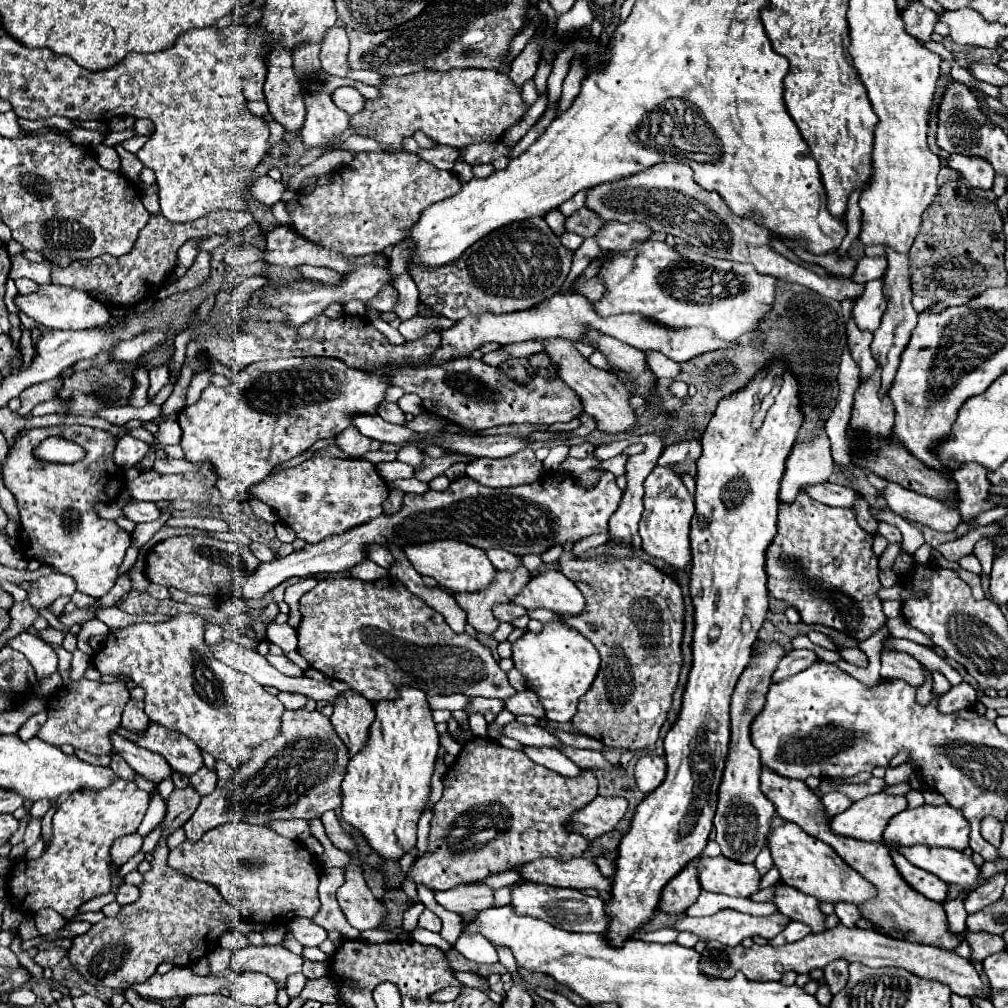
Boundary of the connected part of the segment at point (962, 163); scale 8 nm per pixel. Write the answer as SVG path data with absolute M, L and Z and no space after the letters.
M950 155L948 165L956 169L974 189L992 189L994 169L982 157Z

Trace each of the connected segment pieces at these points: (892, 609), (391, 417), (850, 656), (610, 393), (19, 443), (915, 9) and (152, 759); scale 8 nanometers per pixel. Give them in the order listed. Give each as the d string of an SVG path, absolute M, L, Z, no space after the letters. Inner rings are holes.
M884 600L882 602L882 611L888 619L902 616L902 603L896 600Z
M382 401L382 403L380 403L378 415L382 415L384 419L388 419L392 424L402 425L402 423L406 423L402 409L400 409L396 403L390 403L390 401Z
M858 647L855 648L838 648L837 652L845 661L859 667L867 667L869 664L868 657Z
M548 339L546 341L546 353L548 353L550 361L552 361L552 367L564 379L564 383L568 383L568 387L572 387L580 395L584 411L596 421L598 431L610 433L610 435L634 431L634 427L638 425L638 417L634 413L634 407L630 405L628 389L622 385L622 381L616 375L592 367L574 349L574 345L570 341L564 341L564 339Z
M82 425L38 427L14 441L2 465L2 481L12 491L20 513L18 547L22 555L28 561L36 559L56 573L72 577L76 589L90 597L102 597L114 587L118 567L130 547L130 533L120 529L114 521L100 519L92 509L98 503L114 501L124 489L124 471L112 461L114 445L116 439L102 429ZM52 435L80 443L86 457L72 465L40 461L34 449Z
M914 1L914 5L910 5L902 13L902 19L904 19L904 31L908 35L912 35L914 39L918 39L922 45L926 45L930 41L930 35L938 21L934 11L924 7L920 1Z
M110 735L110 741L116 753L124 757L124 761L144 779L152 783L160 783L172 777L172 767L168 765L168 761L164 761L164 757L160 757L160 753L152 753L140 745L132 745L132 741L120 735Z

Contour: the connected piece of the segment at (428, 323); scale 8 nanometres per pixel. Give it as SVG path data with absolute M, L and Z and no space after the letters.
M416 313L412 319L408 321L402 321L400 325L400 333L406 341L414 341L422 335L426 335L428 331L444 331L444 329L450 329L454 323L450 319L444 319L444 317L434 317L434 315L420 315Z

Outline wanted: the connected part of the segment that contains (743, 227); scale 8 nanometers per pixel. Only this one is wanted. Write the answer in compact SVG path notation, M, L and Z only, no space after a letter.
M660 163L628 179L596 185L588 189L586 207L596 211L604 221L648 221L654 231L680 237L710 257L750 263L762 275L772 275L786 283L804 285L828 299L856 299L864 291L864 285L860 283L854 283L850 279L836 279L832 275L816 275L814 271L776 253L770 243L770 231L764 225L756 223L750 217L734 215L724 199L716 191L702 189L694 181L692 169L682 163Z

